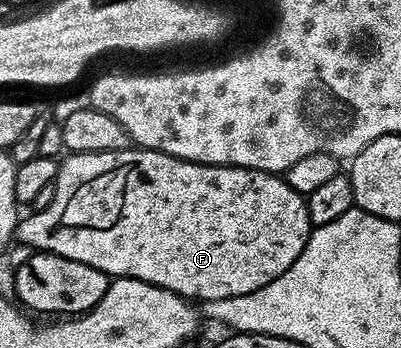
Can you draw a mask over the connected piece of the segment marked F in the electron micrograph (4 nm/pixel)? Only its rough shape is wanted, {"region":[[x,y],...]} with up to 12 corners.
{"region":[[73,153],[39,248],[196,303],[314,228],[283,176]]}

